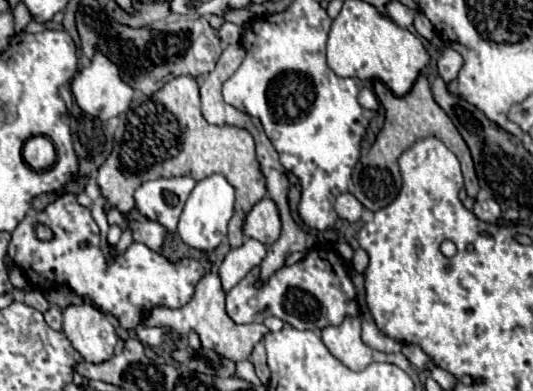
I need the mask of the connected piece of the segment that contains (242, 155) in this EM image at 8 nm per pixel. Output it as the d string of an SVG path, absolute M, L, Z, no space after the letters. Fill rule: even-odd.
M179 76L167 82L153 96L137 94L129 106L129 114L119 116L113 152L99 168L97 184L101 188L101 196L107 200L105 212L115 206L121 214L129 214L135 208L135 190L147 180L155 180L159 176L191 176L199 182L211 174L223 174L237 192L235 218L229 226L229 244L231 248L239 248L245 238L243 220L247 212L267 194L261 180L263 172L259 172L259 160L255 156L255 142L247 130L225 130L209 124L199 110L199 78ZM159 104L165 112L159 112ZM167 112L177 118L181 130L167 130Z

